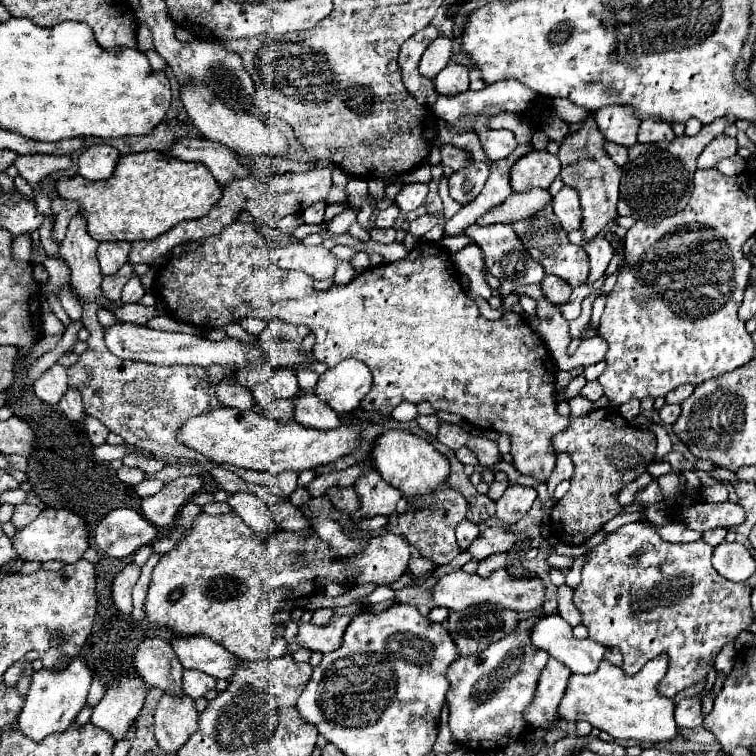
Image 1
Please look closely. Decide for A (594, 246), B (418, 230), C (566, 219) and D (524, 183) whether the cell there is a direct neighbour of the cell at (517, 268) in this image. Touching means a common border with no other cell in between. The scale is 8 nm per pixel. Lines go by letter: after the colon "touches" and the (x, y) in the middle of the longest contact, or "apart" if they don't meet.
A: apart
B: apart
C: apart
D: apart

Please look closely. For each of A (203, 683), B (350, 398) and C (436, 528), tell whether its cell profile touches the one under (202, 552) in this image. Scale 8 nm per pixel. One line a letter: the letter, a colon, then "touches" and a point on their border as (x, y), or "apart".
A: apart
B: apart
C: touches (406, 540)

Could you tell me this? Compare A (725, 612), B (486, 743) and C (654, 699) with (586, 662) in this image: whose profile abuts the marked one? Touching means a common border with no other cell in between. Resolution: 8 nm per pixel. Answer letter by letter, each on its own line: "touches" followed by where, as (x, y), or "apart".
A: touches (597, 642)
B: touches (537, 646)
C: touches (589, 674)

